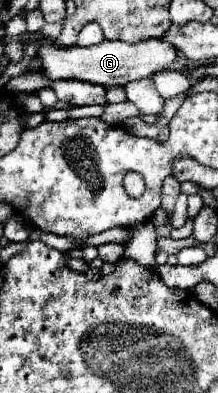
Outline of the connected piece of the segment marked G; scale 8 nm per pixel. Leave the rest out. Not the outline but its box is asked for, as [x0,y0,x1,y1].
[20,31,178,87]

